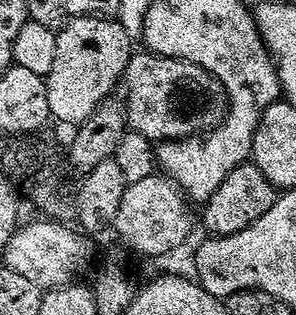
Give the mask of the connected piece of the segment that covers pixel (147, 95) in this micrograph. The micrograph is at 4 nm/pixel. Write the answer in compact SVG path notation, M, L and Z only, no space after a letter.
M149 50L135 51L122 71L120 88L126 91L126 122L131 132L139 132L151 142L163 140L182 140L185 136L196 136L199 132L208 132L222 123L228 111L228 101L224 86L198 64L193 64L171 56L157 56Z

